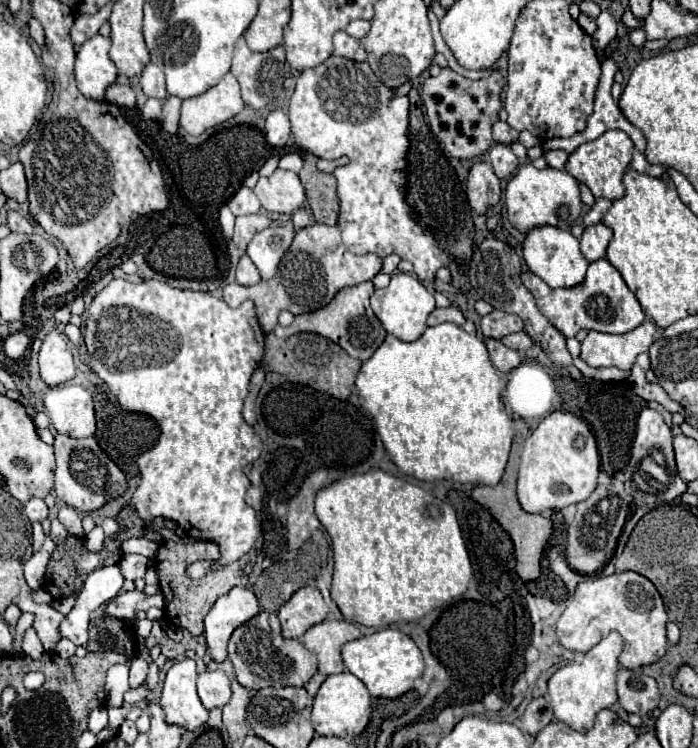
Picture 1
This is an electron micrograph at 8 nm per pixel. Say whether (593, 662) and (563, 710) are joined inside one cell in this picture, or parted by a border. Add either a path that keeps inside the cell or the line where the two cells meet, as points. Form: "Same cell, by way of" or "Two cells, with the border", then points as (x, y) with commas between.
Same cell, by way of (580, 711)

